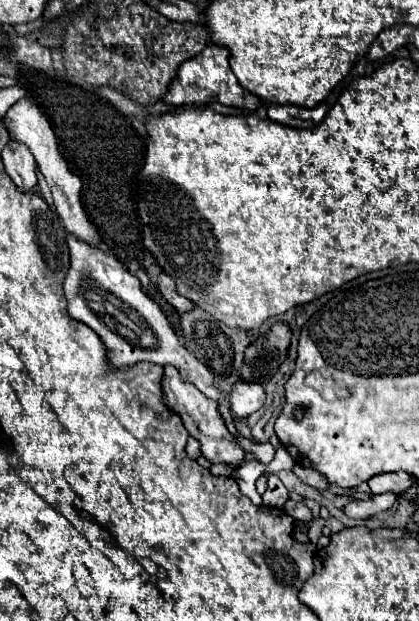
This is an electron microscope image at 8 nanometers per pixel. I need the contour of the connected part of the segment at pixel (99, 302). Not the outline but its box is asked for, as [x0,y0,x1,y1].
[63,234,241,437]

